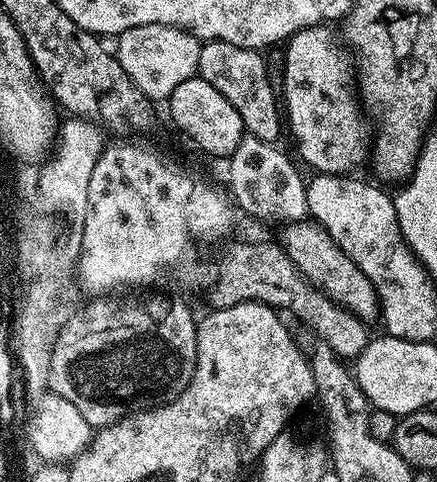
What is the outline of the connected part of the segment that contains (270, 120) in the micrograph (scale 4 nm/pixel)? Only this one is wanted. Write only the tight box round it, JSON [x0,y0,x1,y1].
[197,40,283,142]

